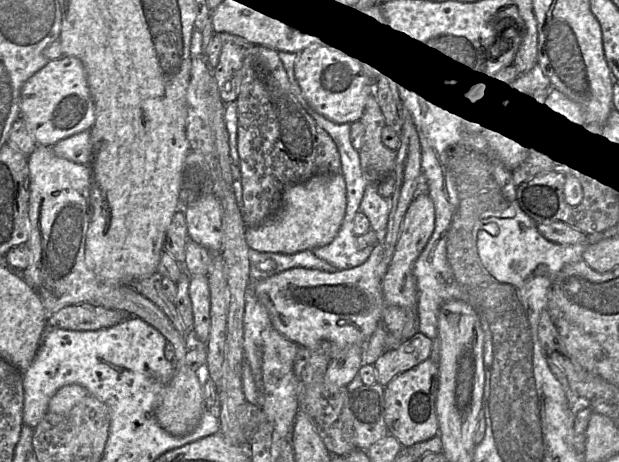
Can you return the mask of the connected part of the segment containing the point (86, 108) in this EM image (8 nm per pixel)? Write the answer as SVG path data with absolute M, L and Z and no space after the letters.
M74 56L49 60L22 85L19 110L37 146L52 147L71 135L89 131L95 123L95 107L82 62Z

